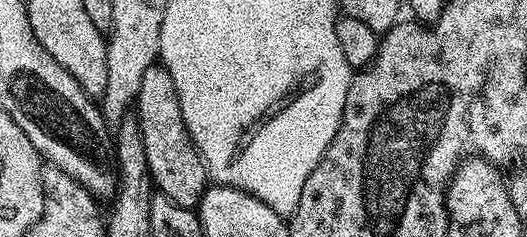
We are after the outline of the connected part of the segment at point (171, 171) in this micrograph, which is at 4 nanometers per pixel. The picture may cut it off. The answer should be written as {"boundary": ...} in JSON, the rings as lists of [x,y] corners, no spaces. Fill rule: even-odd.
{"boundary":[[[155,62],[148,66],[148,70],[144,70],[144,78],[140,78],[136,115],[140,134],[144,138],[144,158],[148,158],[153,187],[180,206],[197,209],[208,187],[206,163],[202,161],[202,156],[184,126],[184,114],[180,110],[176,82],[172,82],[172,74],[168,74],[168,70],[161,63]]]}

